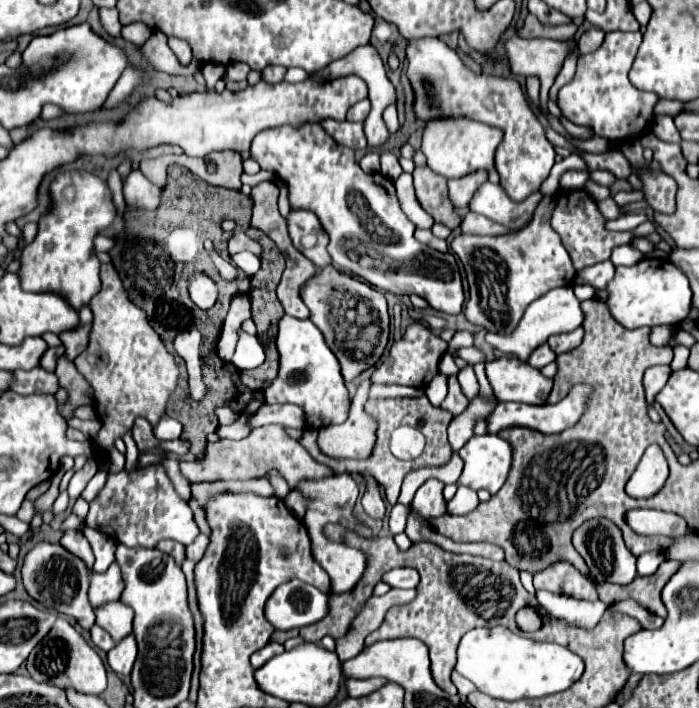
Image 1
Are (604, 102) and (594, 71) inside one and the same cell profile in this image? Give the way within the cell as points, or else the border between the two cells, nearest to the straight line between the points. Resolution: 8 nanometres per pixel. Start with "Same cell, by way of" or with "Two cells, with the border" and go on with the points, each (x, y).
Same cell, by way of (592, 91)

